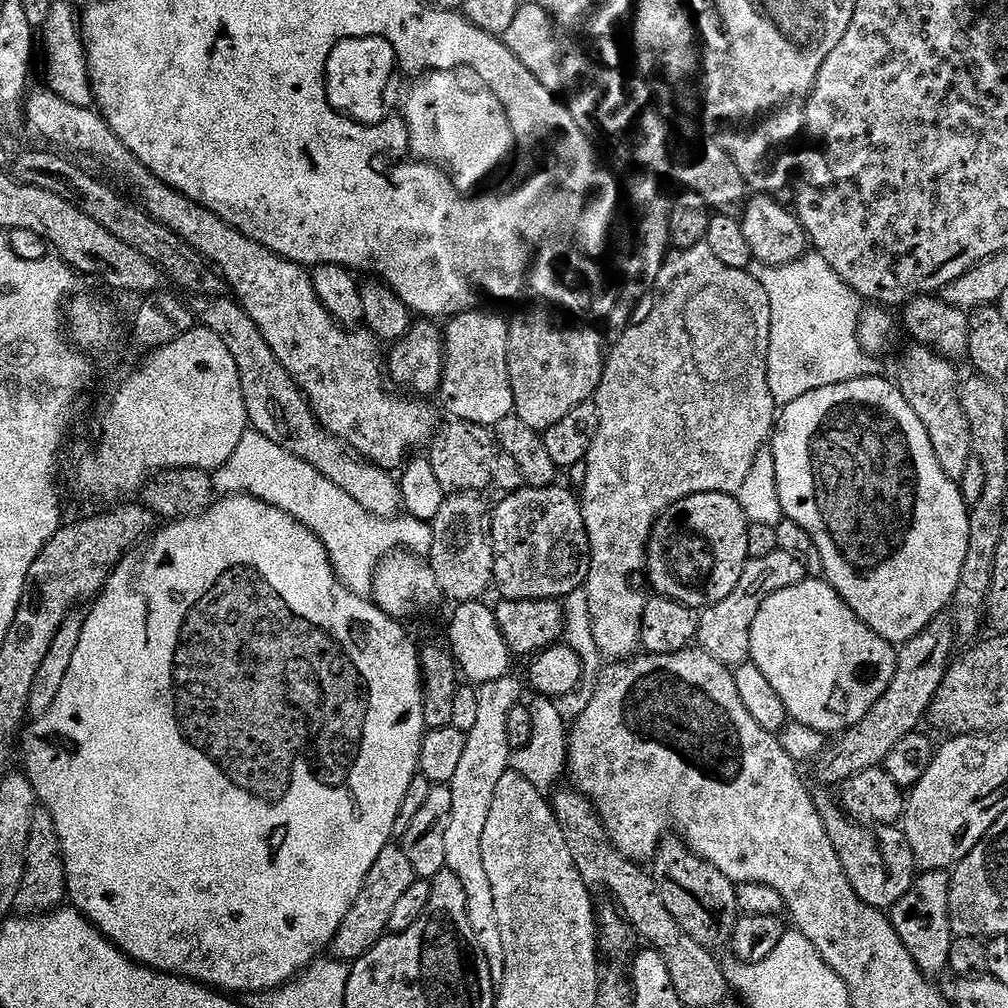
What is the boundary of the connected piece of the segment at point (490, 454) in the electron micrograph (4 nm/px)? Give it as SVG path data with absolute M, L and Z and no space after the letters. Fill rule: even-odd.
M450 420L448 424L444 423L436 430L433 435L428 450L428 459L434 470L434 475L438 483L442 486L445 495L456 495L465 493L483 493L482 490L493 485L495 458L498 452L496 438L493 431L482 424L467 423L464 420Z

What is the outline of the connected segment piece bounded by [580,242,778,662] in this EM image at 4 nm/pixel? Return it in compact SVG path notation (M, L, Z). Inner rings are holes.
M705 242L689 249L672 250L665 258L662 272L658 275L654 295L653 308L649 310L646 322L632 324L619 333L617 342L607 353L604 362L604 373L598 385L594 403L598 410L600 425L598 434L588 451L588 459L583 465L584 496L580 500L580 509L586 522L588 541L592 551L592 561L586 581L586 593L589 602L589 614L592 619L594 642L602 657L612 662L624 662L635 657L641 651L643 634L643 612L646 610L650 597L650 585L646 575L648 571L648 539L656 529L656 522L680 500L690 498L694 494L721 492L727 496L736 496L742 490L742 482L746 482L746 474L750 474L750 466L754 466L754 458L771 441L778 419L778 405L770 394L768 381L768 351L770 350L770 298L766 298L766 290L762 290L759 282L752 277L751 271L726 266L714 256L710 246Z

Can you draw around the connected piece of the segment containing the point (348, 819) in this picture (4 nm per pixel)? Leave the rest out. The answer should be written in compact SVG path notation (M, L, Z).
M236 496L236 497L225 497L225 498L220 498L220 501L218 501L218 502L217 502L217 504L216 504L216 501L215 501L215 503L213 503L213 504L212 504L212 505L211 505L211 507L209 507L209 509L208 509L208 511L207 511L207 512L204 512L204 513L203 513L203 514L202 514L202 515L201 515L201 516L193 516L193 517L192 517L192 519L190 519L190 520L174 520L174 521L171 521L171 522L168 522L168 523L165 523L165 524L164 524L164 525L163 525L163 527L161 527L161 528L160 528L160 529L159 529L159 531L157 531L157 532L156 532L156 533L155 533L155 535L153 535L153 536L152 536L152 537L151 537L151 539L149 539L149 540L148 540L148 541L147 541L147 542L144 542L144 543L141 543L141 544L140 544L140 545L139 545L139 547L137 547L137 548L136 548L136 549L135 549L135 550L133 550L133 551L131 551L131 552L129 552L129 553L128 553L128 555L127 555L127 556L125 556L125 557L124 557L124 560L123 560L123 562L122 562L122 563L120 563L120 565L118 565L118 566L117 566L117 567L116 567L116 569L115 569L115 570L114 570L114 574L113 574L113 575L112 575L112 576L111 576L111 577L110 577L110 579L108 579L108 585L107 585L107 586L105 586L105 587L104 587L104 591L103 591L103 592L101 592L101 593L100 593L100 595L99 595L99 597L98 597L98 599L97 599L97 600L96 600L96 601L95 601L95 603L93 603L93 604L92 604L92 605L91 605L91 608L92 608L92 613L90 613L90 614L89 614L89 613L87 613L87 615L85 615L85 616L84 616L84 629L83 629L83 630L82 630L82 638L81 638L81 639L80 639L80 641L79 641L79 642L78 642L78 650L74 650L74 658L73 658L73 659L72 659L72 661L71 661L71 662L70 662L70 674L66 674L66 682L62 682L62 690L61 690L61 691L60 691L60 693L59 693L59 694L58 694L58 698L57 698L57 699L56 699L56 701L55 701L55 702L54 702L54 706L53 706L53 707L52 707L52 709L50 709L50 711L49 711L49 712L47 712L47 713L46 713L46 715L45 715L45 716L43 716L43 718L40 718L40 719L37 719L37 720L36 720L36 721L35 721L35 723L36 723L36 725L34 725L34 726L33 726L33 728L32 728L32 732L31 732L31 728L30 728L30 730L28 730L28 731L25 731L25 732L24 732L24 733L23 733L23 736L22 736L22 748L23 748L23 744L24 744L24 765L22 765L22 768L23 768L23 771L24 771L24 772L25 772L25 773L26 773L26 775L28 775L28 777L29 777L29 778L30 778L30 782L31 782L31 783L32 783L32 785L33 785L33 786L34 786L34 790L35 790L35 791L36 791L36 798L37 798L37 801L39 801L39 803L40 803L40 804L41 804L41 805L43 805L43 807L44 807L44 808L45 808L45 809L46 809L46 810L47 810L47 811L48 811L48 812L49 812L49 813L50 813L50 814L51 814L51 816L52 816L52 821L53 821L53 822L54 822L54 824L55 824L55 826L56 826L56 829L57 829L57 830L58 830L58 834L59 834L59 835L60 835L60 838L61 838L61 841L62 841L62 843L63 843L63 845L64 845L64 851L65 851L65 853L66 853L66 860L67 860L67 863L68 863L68 864L69 864L69 865L72 865L72 864L77 864L77 868L74 868L74 866L73 866L73 865L72 865L72 867L69 867L69 868L68 868L68 891L69 891L69 893L70 893L70 900L71 900L71 903L73 903L73 902L74 902L74 903L76 903L76 904L73 904L73 905L75 905L75 907L76 907L76 908L77 908L77 909L79 909L79 911L81 911L81 912L83 912L83 914L84 914L84 916L85 916L85 918L87 918L87 920L89 920L89 921L90 921L90 922L91 922L91 923L92 923L92 925L94 925L94 927L95 927L95 928L98 928L98 929L100 929L100 932L101 932L101 934L103 934L103 936L106 936L106 937L108 937L108 939L109 939L109 940L111 940L111 941L112 941L112 943L113 943L113 944L115 944L115 945L116 945L116 947L117 947L117 948L119 948L119 949L120 949L120 951L122 951L122 952L124 952L124 953L125 953L125 954L126 954L126 955L127 955L127 956L128 956L128 957L130 957L130 958L131 958L131 960L134 960L134 961L136 961L136 963L137 963L137 964L143 964L143 965L144 965L144 967L146 967L146 968L153 968L153 969L154 969L154 970L155 970L155 971L156 971L156 972L167 972L167 973L169 973L169 974L171 974L171 975L174 975L174 976L179 976L179 977L181 977L181 978L183 978L183 979L185 979L185 980L191 980L191 981L193 981L193 982L195 982L195 983L197 983L197 984L202 984L202 985L205 985L205 986L207 986L207 987L209 987L209 988L211 988L211 989L213 989L213 990L219 990L219 991L220 991L220 992L221 992L221 993L224 993L224 994L236 994L236 993L232 993L232 992L246 992L246 993L245 993L245 994L253 994L253 993L262 993L262 992L270 992L270 991L271 991L271 990L273 990L273 989L275 989L275 988L283 988L283 987L284 987L284 986L285 986L285 985L287 985L287 984L288 984L288 983L289 983L289 982L292 982L292 981L295 981L295 980L296 980L296 979L297 979L297 977L299 977L299 976L300 976L300 975L301 975L301 973L303 973L303 972L304 972L304 971L305 971L305 969L307 969L307 968L308 968L308 967L309 967L309 965L311 965L311 964L313 964L313 963L315 963L315 962L316 962L316 961L317 961L317 959L318 959L318 958L320 958L320 957L323 957L323 956L324 956L324 955L325 955L325 953L327 953L327 952L328 952L328 951L329 951L329 949L331 949L331 947L332 947L332 942L333 942L333 940L335 940L335 938L336 938L336 935L337 935L337 934L338 934L338 932L339 932L339 930L340 930L340 927L341 927L341 926L342 926L342 922L343 922L343 921L344 921L344 920L345 920L345 919L346 919L346 917L348 917L348 911L350 911L350 910L351 910L351 908L352 908L352 907L353 907L353 906L354 906L354 902L355 902L355 901L356 901L356 900L357 900L357 898L358 898L358 897L359 897L359 896L360 896L360 892L361 892L361 890L363 890L363 888L364 888L364 883L365 883L365 882L366 882L366 878L367 878L367 877L368 877L368 875L369 875L369 874L370 874L370 870L371 870L371 869L372 869L372 867L373 867L373 866L374 866L374 862L378 862L378 854L382 854L382 850L383 850L383 849L384 849L384 848L385 848L385 847L386 847L386 845L388 845L388 844L389 844L389 843L390 843L390 841L391 841L391 840L392 840L392 839L393 839L393 836L394 836L394 822L395 822L395 821L396 821L396 819L397 819L397 818L398 818L398 810L399 810L399 809L400 809L400 807L401 807L401 806L402 806L402 802L403 802L403 801L404 801L404 799L405 799L405 798L406 798L406 790L410 790L410 782L411 782L411 781L412 781L412 779L413 779L413 778L415 778L415 776L417 776L417 775L418 775L418 769L419 769L419 767L420 767L420 751L421 751L421 750L422 750L422 742L423 742L423 741L424 741L424 734L425 734L425 731L426 731L426 725L425 725L425 722L424 722L424 682L423 682L423 680L422 680L422 679L421 679L421 673L420 673L420 672L419 672L419 671L418 671L418 663L419 663L419 660L420 660L420 652L419 652L419 651L417 651L417 649L416 649L416 648L415 648L415 650L414 650L414 649L412 649L412 648L408 648L408 636L407 636L407 634L406 634L406 633L404 633L404 628L403 628L403 626L405 626L405 625L404 625L404 624L403 624L403 623L401 623L401 621L400 621L400 620L399 620L399 619L392 619L392 618L391 618L391 617L389 617L389 616L388 616L388 615L387 615L387 614L386 614L386 613L384 613L384 612L383 612L383 611L381 611L381 609L380 609L380 608L379 608L379 607L377 607L377 606L376 606L376 604L375 604L375 603L373 603L373 601L372 601L372 600L371 600L371 599L368 599L368 598L365 598L365 597L362 597L362 596L359 596L359 595L358 595L358 594L354 594L354 593L353 593L353 592L351 592L351 590L349 590L349 589L348 589L348 588L345 588L345 587L344 587L344 585L343 585L343 584L341 584L341 583L340 583L340 579L339 579L339 578L337 578L337 577L336 577L336 572L335 572L335 571L334 571L334 570L333 570L333 569L332 569L332 563L331 563L331 562L330 562L330 558L329 558L329 557L328 557L328 555L327 555L327 554L326 554L326 546L322 546L322 542L321 542L321 541L320 541L320 539L318 539L318 537L317 537L317 536L316 536L316 535L314 535L314 533L312 533L312 532L311 532L311 530L310 530L310 529L309 529L309 528L307 528L307 527L306 527L306 526L302 526L302 522L298 522L298 521L297 521L297 520L296 520L296 519L294 519L294 517L293 517L293 516L290 516L290 515L288 515L288 514L286 514L286 513L285 513L285 512L283 512L283 511L282 511L282 510L278 510L278 509L277 509L277 508L275 508L275 507L274 507L274 506L270 506L270 505L269 505L269 504L267 504L267 503L266 503L266 502L262 502L262 501L261 501L261 500L256 500L256 499L255 499L255 498L254 498L254 497L253 497L253 496Z

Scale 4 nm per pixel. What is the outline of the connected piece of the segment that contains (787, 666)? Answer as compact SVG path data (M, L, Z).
M805 578L802 582L798 582L798 586L790 586L786 590L778 590L778 594L770 594L770 598L766 598L766 602L762 602L762 610L758 610L758 618L754 618L754 626L750 626L751 663L756 664L758 670L766 676L774 693L778 694L782 700L787 715L793 721L825 734L839 734L845 728L853 728L859 720L866 718L866 714L872 709L874 702L878 702L878 698L882 698L882 694L886 694L886 686L890 686L890 682L894 678L897 655L897 649L878 634L874 634L874 630L870 630L870 626L866 626L866 622L862 622L858 618L858 614L854 614L854 610L850 610L850 606L841 598L838 590L834 590L832 585L823 578Z

